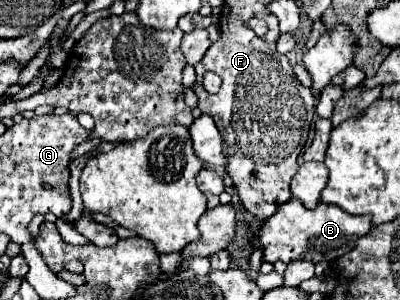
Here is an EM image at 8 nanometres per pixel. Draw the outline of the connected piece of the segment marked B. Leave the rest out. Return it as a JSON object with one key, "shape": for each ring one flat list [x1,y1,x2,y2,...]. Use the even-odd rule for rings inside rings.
{"shape":[[291,199,279,205,275,215,261,223,255,243,257,247,263,249,265,263,277,263,277,261,291,263,297,259,319,263,319,261,333,261,349,253,349,249,355,247,357,239,369,233,369,229,371,229,371,217,365,215,353,217,343,209,339,209,337,205,329,203,319,203,315,209,309,211,301,205,301,201]]}

